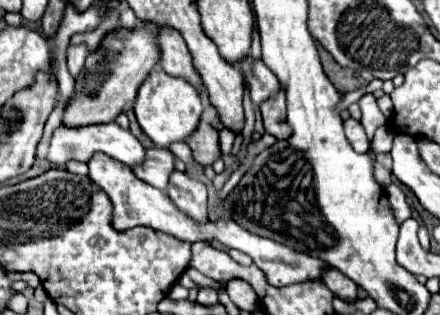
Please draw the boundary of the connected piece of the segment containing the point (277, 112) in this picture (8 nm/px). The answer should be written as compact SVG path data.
M284 87L278 91L276 97L266 99L260 105L260 113L262 113L266 133L274 135L276 139L288 139L292 135L292 129L286 123L286 93L284 93Z

